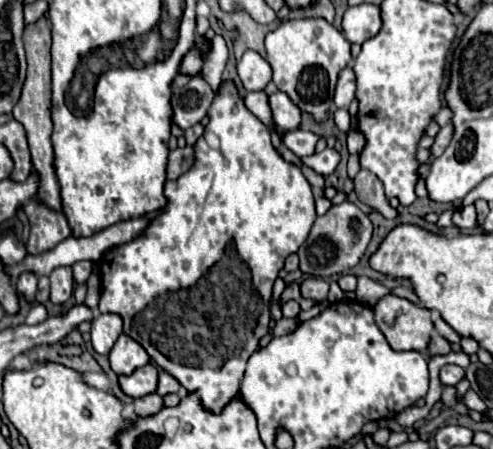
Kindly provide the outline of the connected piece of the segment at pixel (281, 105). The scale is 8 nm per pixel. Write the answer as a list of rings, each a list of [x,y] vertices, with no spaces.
[[[285,92],[271,94],[269,104],[273,110],[273,122],[279,130],[297,130],[301,126],[301,110],[289,100]]]

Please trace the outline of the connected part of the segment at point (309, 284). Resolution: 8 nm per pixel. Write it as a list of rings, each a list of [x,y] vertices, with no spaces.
[[[305,278],[301,282],[301,296],[313,298],[313,300],[325,300],[329,292],[329,284],[321,278]]]

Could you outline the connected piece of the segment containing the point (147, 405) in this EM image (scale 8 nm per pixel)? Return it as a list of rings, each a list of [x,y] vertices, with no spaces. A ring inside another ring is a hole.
[[[149,394],[149,396],[143,396],[143,398],[137,398],[137,400],[135,400],[135,414],[137,414],[139,418],[153,416],[153,414],[157,414],[161,408],[163,408],[163,398],[161,398],[159,394]]]

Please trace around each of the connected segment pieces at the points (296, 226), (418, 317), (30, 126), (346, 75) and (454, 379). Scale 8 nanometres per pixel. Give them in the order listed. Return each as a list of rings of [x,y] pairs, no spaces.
[[[221,82],[207,116],[209,124],[205,130],[217,134],[221,146],[213,150],[205,140],[195,142],[195,162],[189,172],[177,180],[165,182],[167,204],[159,216],[151,222],[145,218],[117,222],[89,238],[69,236],[57,244],[57,248],[27,256],[21,264],[7,270],[13,278],[25,270],[35,272],[37,276],[49,276],[57,266],[71,266],[79,260],[95,262],[101,258],[101,262],[97,262],[103,280],[99,310],[119,314],[123,318],[123,332],[139,342],[151,360],[169,372],[187,392],[205,390],[211,396],[217,396],[201,398],[203,408],[217,414],[237,396],[245,364],[257,350],[259,340],[269,332],[273,282],[277,280],[285,258],[297,252],[305,242],[317,214],[309,182],[295,164],[285,162],[273,148],[269,128],[245,108],[235,82]]]
[[[383,296],[375,308],[375,322],[385,334],[389,346],[401,350],[425,350],[433,330],[430,310],[415,306],[413,302],[397,296]]]
[[[45,18],[27,24],[23,32],[25,42],[25,54],[27,54],[27,80],[21,92],[19,102],[13,108],[13,116],[17,122],[23,124],[27,132],[29,152],[33,160],[33,168],[41,174],[41,188],[39,198],[53,210],[61,210],[61,198],[59,198],[59,184],[53,172],[53,146],[51,146],[51,30]]]
[[[347,66],[339,72],[337,88],[335,88],[335,94],[333,94],[333,104],[337,108],[347,108],[353,100],[355,100],[355,74]]]
[[[445,364],[439,372],[439,378],[441,378],[443,386],[457,386],[457,382],[461,382],[465,378],[465,370],[455,364]]]

